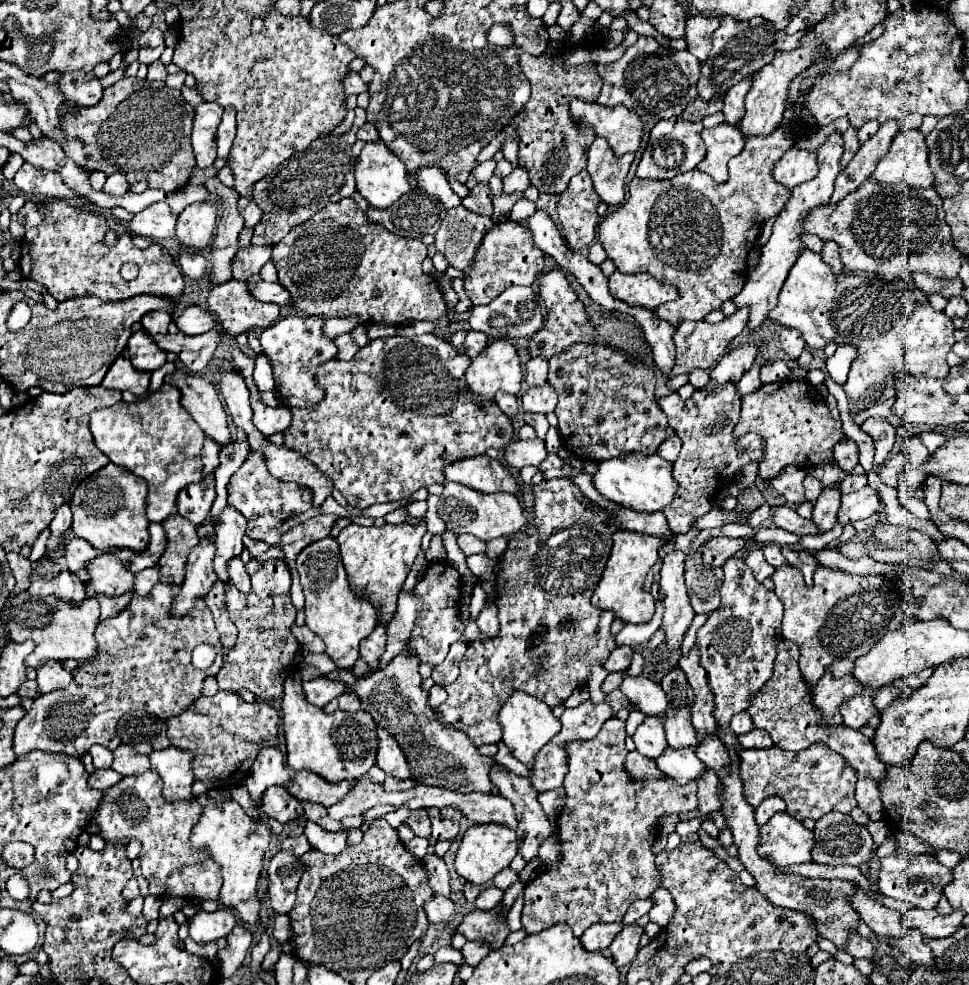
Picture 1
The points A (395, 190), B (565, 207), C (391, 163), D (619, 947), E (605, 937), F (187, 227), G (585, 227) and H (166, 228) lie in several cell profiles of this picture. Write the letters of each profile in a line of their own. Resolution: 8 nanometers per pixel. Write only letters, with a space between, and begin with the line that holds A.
A C
B G
D
E
F
H

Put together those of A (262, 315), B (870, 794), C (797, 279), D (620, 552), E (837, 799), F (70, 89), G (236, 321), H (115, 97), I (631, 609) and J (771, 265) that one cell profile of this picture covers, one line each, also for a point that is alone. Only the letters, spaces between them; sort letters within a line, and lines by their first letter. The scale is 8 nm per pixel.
A G
B
C
D I
E
F
H
J

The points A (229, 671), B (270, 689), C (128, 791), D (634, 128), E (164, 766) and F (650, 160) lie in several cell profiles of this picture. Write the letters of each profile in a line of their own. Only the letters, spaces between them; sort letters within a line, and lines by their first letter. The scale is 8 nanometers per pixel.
A B
C
D
E
F

